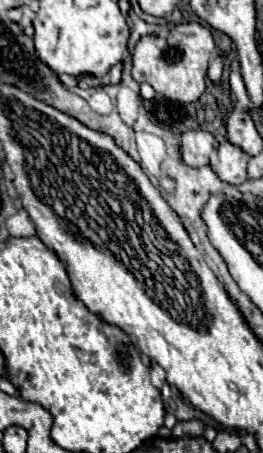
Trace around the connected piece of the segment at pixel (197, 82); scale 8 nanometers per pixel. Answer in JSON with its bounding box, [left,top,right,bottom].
[133,22,215,102]

